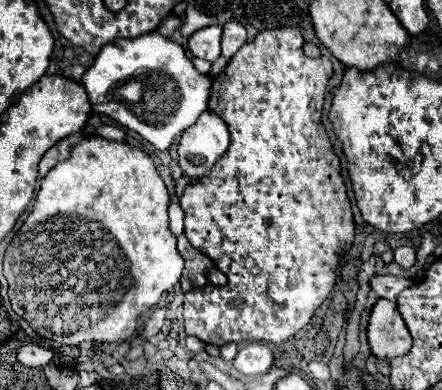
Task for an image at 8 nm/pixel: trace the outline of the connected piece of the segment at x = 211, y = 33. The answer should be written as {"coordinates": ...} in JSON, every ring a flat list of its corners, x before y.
{"coordinates":[[210,25,208,29,196,31,188,39,188,49,194,57,200,57,200,59,214,63,220,57,220,39,222,39,222,27]]}

